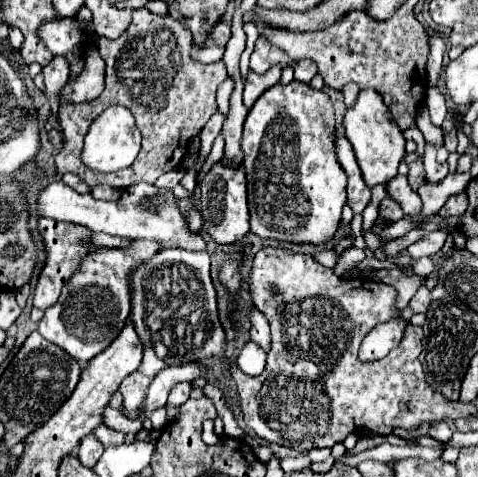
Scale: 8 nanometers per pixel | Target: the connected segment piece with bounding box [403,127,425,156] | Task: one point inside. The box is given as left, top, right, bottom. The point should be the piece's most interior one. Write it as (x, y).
(414, 134)

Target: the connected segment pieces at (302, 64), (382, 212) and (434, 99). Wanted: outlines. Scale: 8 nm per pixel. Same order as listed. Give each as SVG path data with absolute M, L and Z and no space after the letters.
M298 61L294 69L294 79L300 83L310 83L310 79L316 75L316 65L312 61Z
M386 197L386 199L380 201L378 219L380 221L400 221L400 219L404 219L404 211L400 209L400 205L394 199Z
M430 87L428 89L428 95L426 95L426 107L430 111L430 121L432 125L440 127L444 117L446 117L446 103L444 103L444 95L436 89L436 87Z

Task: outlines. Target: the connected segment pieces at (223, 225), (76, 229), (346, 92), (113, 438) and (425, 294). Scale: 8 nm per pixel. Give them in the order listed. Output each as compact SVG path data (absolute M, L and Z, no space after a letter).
M220 163L212 167L212 171L200 181L200 213L204 219L204 231L218 245L238 243L248 231L248 205L246 205L246 175L240 169L226 169Z
M40 219L38 221L38 231L42 233L44 241L46 241L46 253L48 253L48 261L46 267L42 269L42 277L36 285L36 293L34 293L34 307L38 309L48 309L50 305L54 305L54 301L58 299L58 293L62 291L62 285L72 277L74 269L78 269L82 257L86 257L88 253L92 253L94 249L88 245L88 239L92 235L90 229L80 227L80 225L70 225L70 223L60 223L54 219Z
M350 82L344 86L342 89L342 94L344 96L344 103L347 107L351 107L358 96L359 87L354 82Z
M100 425L100 427L94 431L94 435L96 435L96 439L98 439L104 447L112 447L112 445L124 443L124 433L112 431L112 429L108 429L106 425Z
M422 281L416 295L410 299L410 309L412 313L426 313L428 311L428 305L430 305L430 289L426 287L426 283Z

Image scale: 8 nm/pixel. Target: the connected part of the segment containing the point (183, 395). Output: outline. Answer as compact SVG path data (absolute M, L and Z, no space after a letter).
M178 383L168 393L168 405L180 407L182 403L188 401L188 397L190 397L190 383Z

